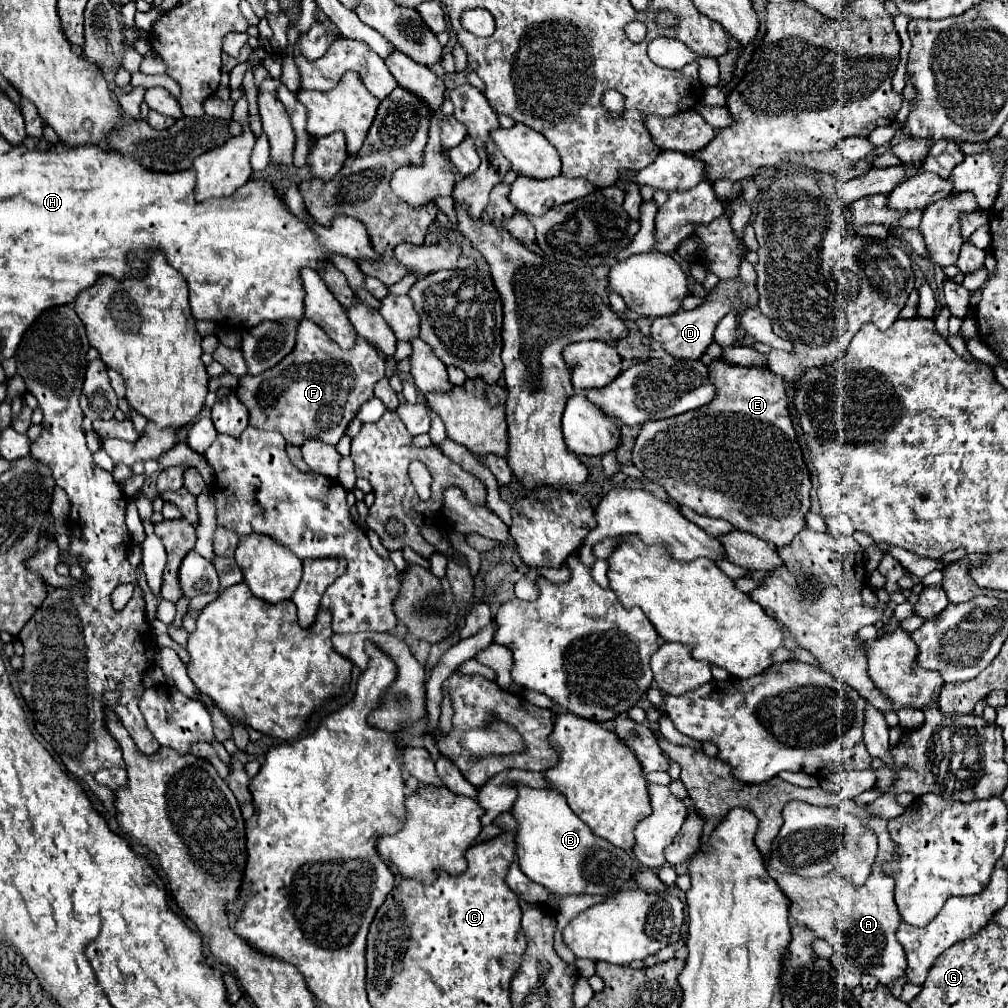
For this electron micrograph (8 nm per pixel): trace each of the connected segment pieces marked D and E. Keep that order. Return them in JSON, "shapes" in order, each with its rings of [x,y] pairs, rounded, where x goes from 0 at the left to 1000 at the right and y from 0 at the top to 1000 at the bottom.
{"shapes":[[[[733,275],[727,279],[715,279],[711,289],[701,293],[701,299],[688,307],[688,309],[672,309],[664,314],[652,314],[646,322],[646,336],[654,340],[664,352],[674,356],[693,356],[699,346],[707,340],[707,328],[711,320],[719,314],[723,309],[735,309],[737,301],[733,297]]],[[[717,356],[703,362],[703,372],[707,374],[707,382],[711,382],[711,394],[705,402],[672,414],[642,418],[636,424],[628,445],[628,461],[642,475],[656,481],[674,501],[680,501],[693,511],[719,515],[729,525],[747,529],[769,543],[783,541],[799,523],[807,481],[785,418],[779,376],[761,364],[723,362]]]]}

